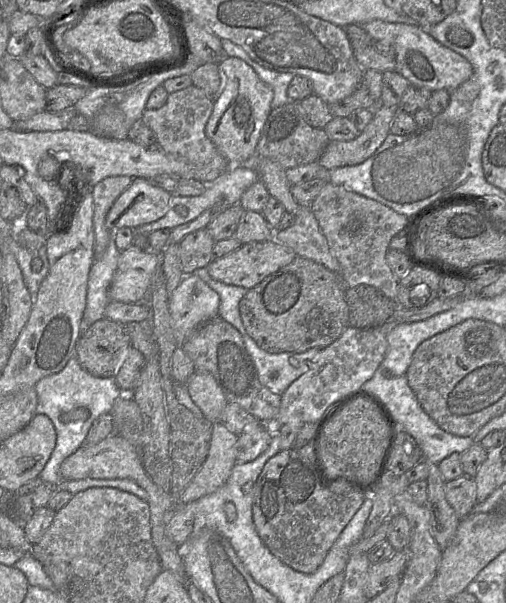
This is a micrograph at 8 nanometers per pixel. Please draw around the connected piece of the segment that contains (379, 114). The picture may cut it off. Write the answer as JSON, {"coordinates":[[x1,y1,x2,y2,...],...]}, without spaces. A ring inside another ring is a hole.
{"coordinates":[[378,105,373,109,374,116,358,137,349,141,333,140,317,160,324,168,361,164,371,157,390,133,390,125,399,107]]}

